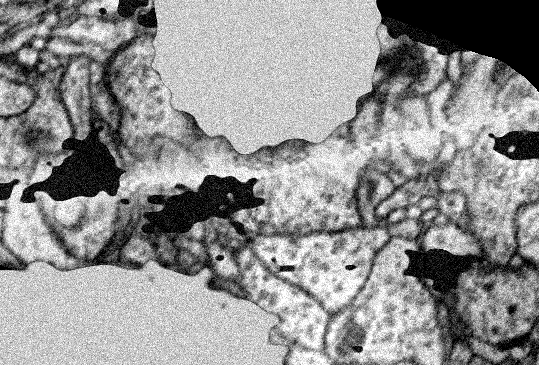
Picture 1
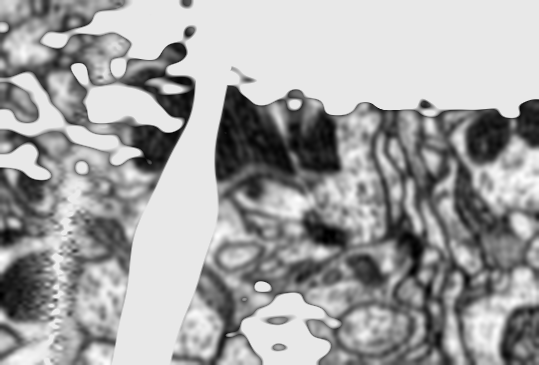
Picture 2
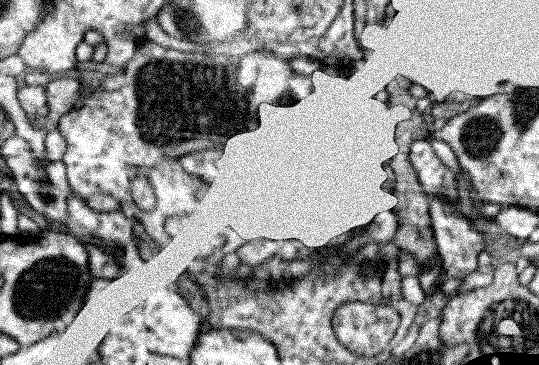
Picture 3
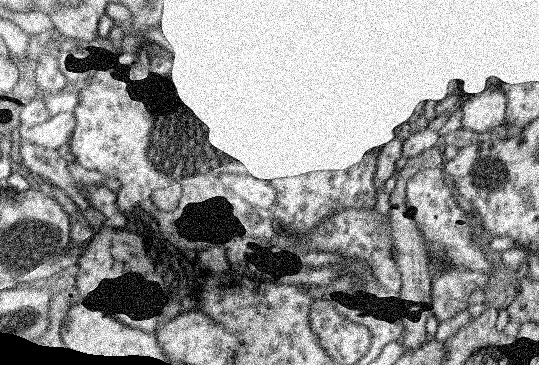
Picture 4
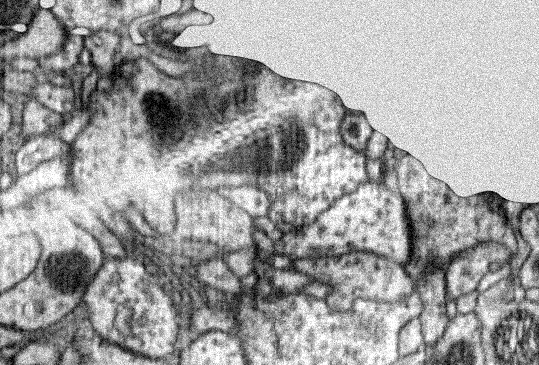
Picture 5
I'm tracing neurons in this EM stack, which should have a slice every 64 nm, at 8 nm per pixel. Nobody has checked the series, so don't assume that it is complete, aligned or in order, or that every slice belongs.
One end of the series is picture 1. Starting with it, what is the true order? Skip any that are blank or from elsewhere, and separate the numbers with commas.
1, 5, 4, 3, 2

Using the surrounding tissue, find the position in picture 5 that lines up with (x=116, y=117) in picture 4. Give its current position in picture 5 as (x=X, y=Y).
(x=112, y=141)

